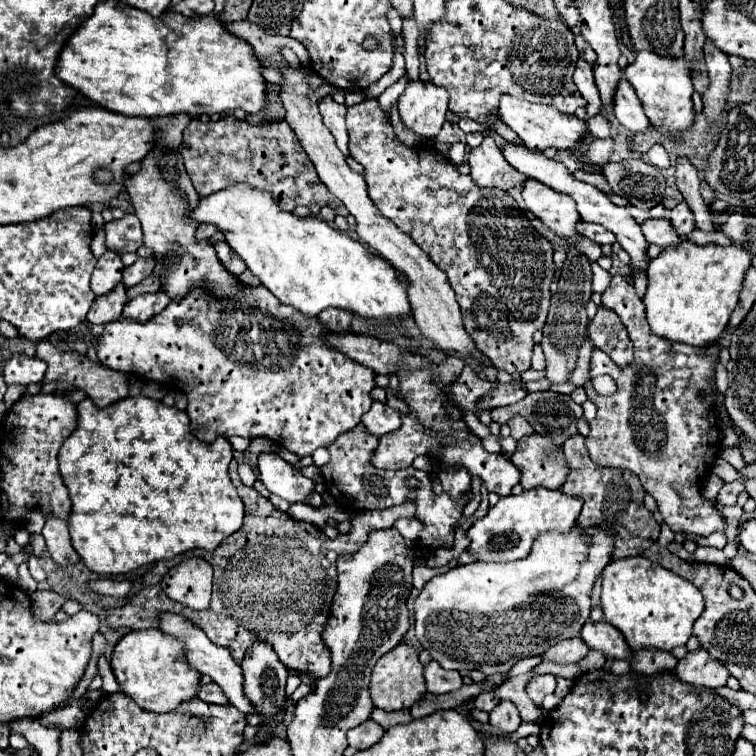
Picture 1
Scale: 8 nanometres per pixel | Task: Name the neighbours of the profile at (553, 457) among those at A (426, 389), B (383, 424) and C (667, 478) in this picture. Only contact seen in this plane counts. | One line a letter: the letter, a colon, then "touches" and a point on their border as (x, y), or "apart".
A: touches (517, 468)
B: apart
C: apart

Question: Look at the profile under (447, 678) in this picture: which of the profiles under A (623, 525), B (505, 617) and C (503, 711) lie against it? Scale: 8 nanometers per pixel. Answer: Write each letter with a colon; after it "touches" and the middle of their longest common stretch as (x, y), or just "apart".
A: apart
B: touches (443, 667)
C: apart

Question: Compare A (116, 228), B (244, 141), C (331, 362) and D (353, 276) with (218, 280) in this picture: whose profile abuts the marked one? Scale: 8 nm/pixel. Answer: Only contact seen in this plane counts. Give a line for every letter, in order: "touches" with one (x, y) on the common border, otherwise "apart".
A: touches (141, 227)
B: touches (187, 173)
C: touches (189, 290)
D: touches (190, 210)

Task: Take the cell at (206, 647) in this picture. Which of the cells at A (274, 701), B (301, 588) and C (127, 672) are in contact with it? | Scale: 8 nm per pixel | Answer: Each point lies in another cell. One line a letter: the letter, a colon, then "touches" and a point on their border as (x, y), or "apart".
A: touches (244, 692)
B: touches (205, 634)
C: touches (183, 650)

